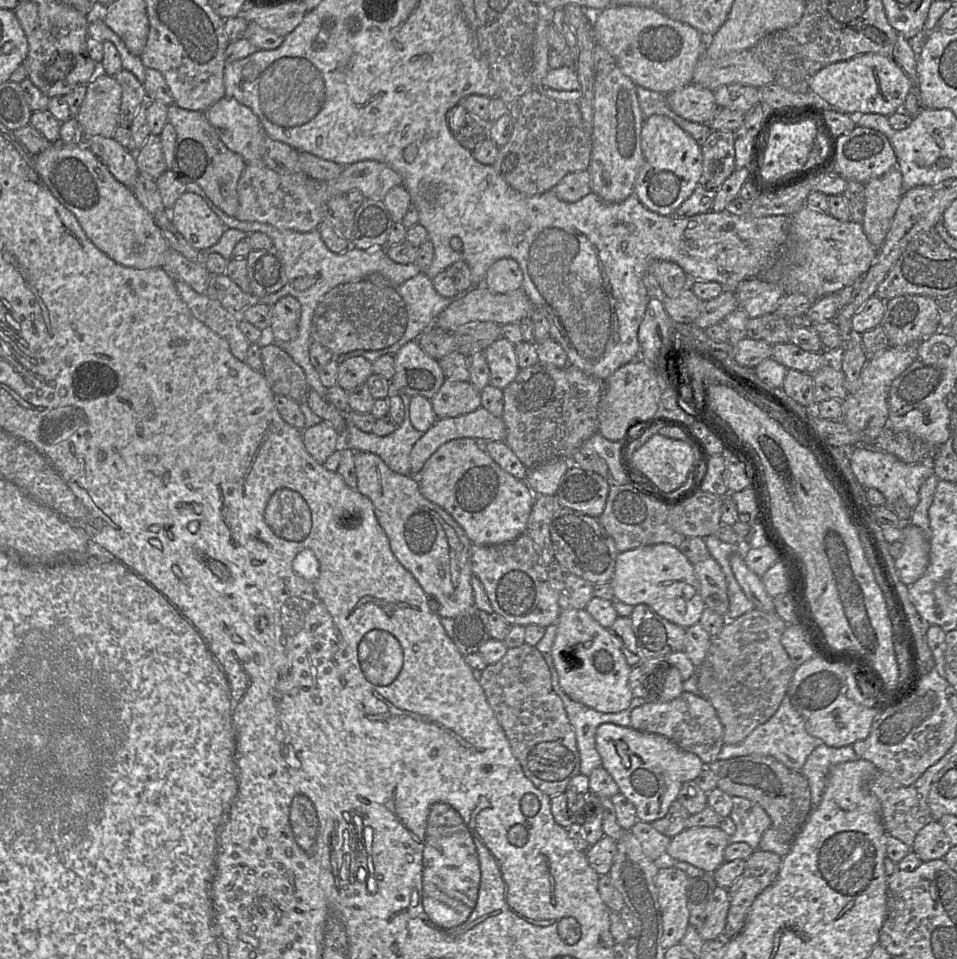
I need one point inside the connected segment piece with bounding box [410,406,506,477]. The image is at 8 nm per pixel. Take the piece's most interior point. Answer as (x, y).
(480, 423)

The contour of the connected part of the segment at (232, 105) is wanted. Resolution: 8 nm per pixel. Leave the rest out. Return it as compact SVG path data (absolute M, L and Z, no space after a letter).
M224 96L204 113L223 144L232 152L240 155L245 164L251 161L261 161L261 140L267 134L250 108L240 104L234 98Z

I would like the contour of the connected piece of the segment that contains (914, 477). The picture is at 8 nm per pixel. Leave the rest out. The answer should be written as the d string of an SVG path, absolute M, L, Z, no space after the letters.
M856 446L850 457L850 466L858 482L866 489L875 488L880 491L886 499L885 506L891 508L897 498L903 498L914 509L920 500L921 485L935 474L933 462L907 464L894 455L872 446Z

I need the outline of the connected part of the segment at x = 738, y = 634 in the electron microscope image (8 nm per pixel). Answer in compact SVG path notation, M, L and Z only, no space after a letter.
M754 608L726 621L720 631L710 637L706 661L712 668L712 677L705 698L715 709L723 727L724 744L743 741L776 712L786 695L795 670L780 642L786 625L775 612Z

